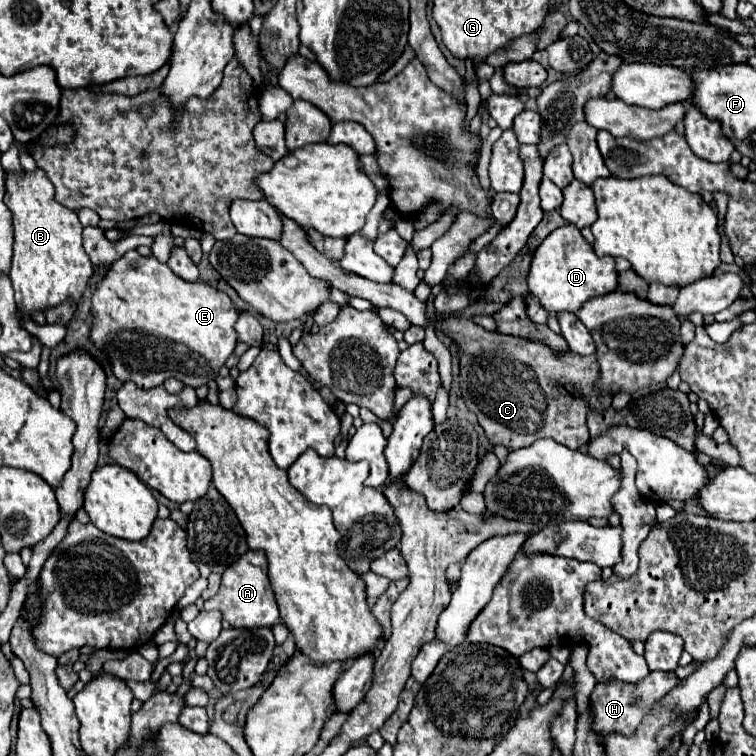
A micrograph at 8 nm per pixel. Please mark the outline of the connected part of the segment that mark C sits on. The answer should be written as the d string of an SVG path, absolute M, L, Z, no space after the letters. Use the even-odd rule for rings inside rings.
M457 316L439 320L435 326L443 328L459 346L465 404L477 414L479 424L493 444L517 450L539 438L553 438L573 450L583 450L587 446L587 414L605 412L611 406L611 396L599 398L595 390L591 390L599 374L599 364L593 354L581 356L571 350L555 352L543 342L489 332L473 320ZM543 392L547 396L545 412Z

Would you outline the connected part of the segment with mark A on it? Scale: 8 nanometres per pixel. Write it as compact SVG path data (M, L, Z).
M249 550L237 562L227 566L227 570L221 576L219 592L213 598L205 600L203 608L219 610L223 618L235 628L261 628L261 626L279 624L281 614L267 576L267 554L259 550Z

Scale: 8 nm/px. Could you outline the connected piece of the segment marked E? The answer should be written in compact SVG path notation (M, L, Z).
M129 250L123 258L111 264L105 278L97 284L91 312L91 340L97 348L107 352L113 374L121 382L135 382L143 388L159 386L165 378L177 378L193 388L205 386L211 378L217 378L219 368L233 354L239 340L235 332L239 310L225 292L203 280L187 282L171 272L171 268L159 262L155 256L141 256L137 250Z

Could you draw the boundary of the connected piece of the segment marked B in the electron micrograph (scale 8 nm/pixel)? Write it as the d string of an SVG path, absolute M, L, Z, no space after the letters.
M43 170L25 174L7 174L5 204L13 214L13 262L11 282L21 320L33 320L33 312L59 306L63 302L79 304L89 278L95 272L81 242L81 222L77 214L55 202L55 190Z

